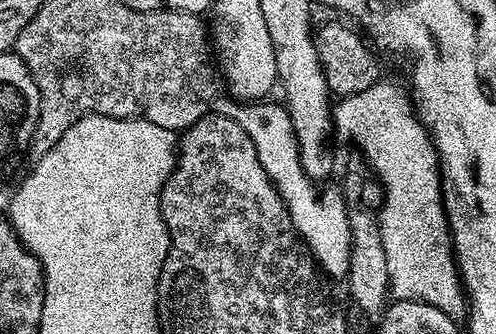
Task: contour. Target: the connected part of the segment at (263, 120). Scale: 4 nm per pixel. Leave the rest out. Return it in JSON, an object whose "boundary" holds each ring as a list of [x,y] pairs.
{"boundary":[[[242,101],[232,111],[232,117],[240,129],[248,135],[248,141],[256,151],[256,157],[268,173],[271,183],[282,204],[286,207],[286,214],[290,217],[290,225],[294,228],[299,240],[304,244],[307,252],[312,256],[315,264],[323,272],[327,271],[334,279],[345,280],[350,274],[350,258],[352,256],[352,223],[346,220],[347,206],[341,198],[318,200],[315,180],[309,179],[299,163],[298,142],[294,137],[290,114],[286,112],[281,102],[271,101]]]}

